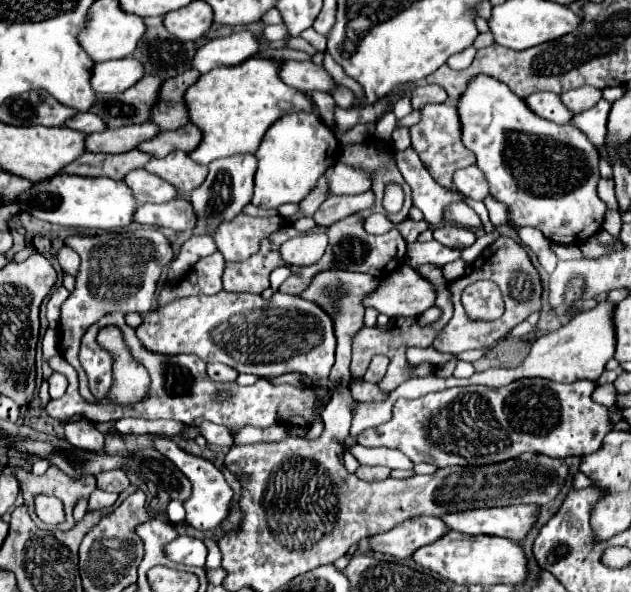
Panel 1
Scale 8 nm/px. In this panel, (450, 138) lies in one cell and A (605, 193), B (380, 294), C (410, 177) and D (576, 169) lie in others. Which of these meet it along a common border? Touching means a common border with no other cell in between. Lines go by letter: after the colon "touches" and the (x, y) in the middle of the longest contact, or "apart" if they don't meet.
A: apart
B: apart
C: touches (428, 170)
D: touches (460, 136)

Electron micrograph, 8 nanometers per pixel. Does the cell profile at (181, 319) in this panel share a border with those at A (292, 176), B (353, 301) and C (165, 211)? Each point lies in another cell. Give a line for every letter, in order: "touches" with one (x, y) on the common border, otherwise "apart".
A: apart
B: touches (332, 327)
C: apart

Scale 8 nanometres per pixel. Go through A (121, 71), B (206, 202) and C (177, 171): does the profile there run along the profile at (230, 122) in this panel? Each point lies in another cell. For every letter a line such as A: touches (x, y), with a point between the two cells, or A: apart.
A: apart
B: touches (230, 155)
C: touches (195, 161)

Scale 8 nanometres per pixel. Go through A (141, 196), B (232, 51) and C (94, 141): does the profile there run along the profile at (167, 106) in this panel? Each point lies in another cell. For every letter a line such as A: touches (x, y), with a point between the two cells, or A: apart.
A: apart
B: touches (196, 69)
C: touches (155, 124)

